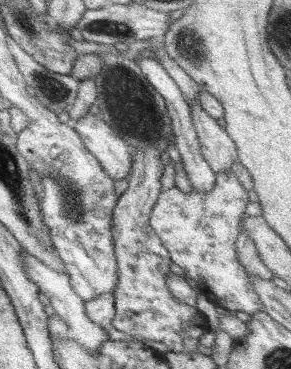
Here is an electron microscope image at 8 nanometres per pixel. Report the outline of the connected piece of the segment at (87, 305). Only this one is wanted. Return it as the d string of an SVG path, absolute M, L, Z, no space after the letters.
M109 292L107 295L99 295L97 298L85 301L83 305L83 313L85 313L84 317L87 317L89 322L93 323L93 325L101 327L101 329L103 329L103 331L105 331L108 335L109 340L139 341L126 333L121 333L115 330L111 326L111 321L114 317L113 299L113 295L111 295L111 292Z

